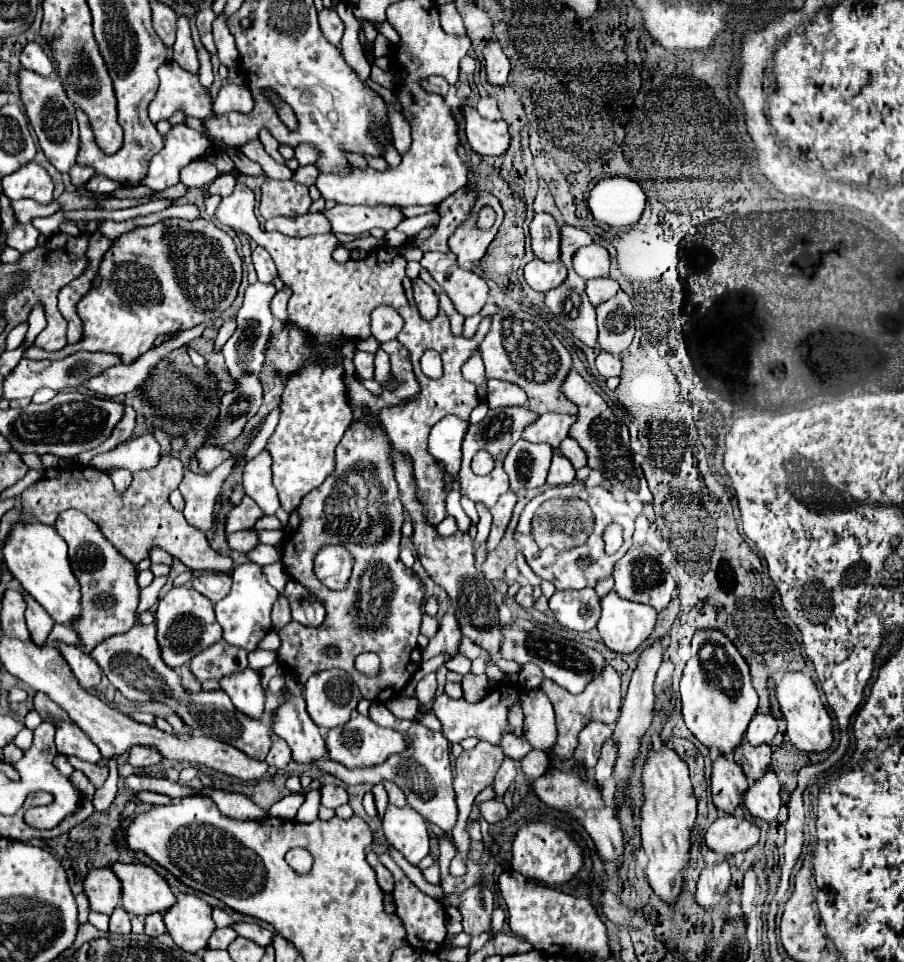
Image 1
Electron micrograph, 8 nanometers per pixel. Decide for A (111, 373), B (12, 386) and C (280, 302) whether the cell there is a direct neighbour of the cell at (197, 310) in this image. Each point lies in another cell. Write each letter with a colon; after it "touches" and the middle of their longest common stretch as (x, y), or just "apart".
A: touches (137, 359)
B: touches (75, 353)
C: apart

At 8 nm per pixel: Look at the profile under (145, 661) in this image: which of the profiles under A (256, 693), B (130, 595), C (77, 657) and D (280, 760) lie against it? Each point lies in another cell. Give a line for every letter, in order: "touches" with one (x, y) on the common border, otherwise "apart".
A: touches (238, 709)
B: touches (112, 635)
C: touches (96, 662)
D: touches (270, 746)

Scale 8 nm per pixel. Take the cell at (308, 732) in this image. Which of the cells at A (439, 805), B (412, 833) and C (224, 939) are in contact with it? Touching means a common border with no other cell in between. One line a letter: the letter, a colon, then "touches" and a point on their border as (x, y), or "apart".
A: touches (318, 758)
B: apart
C: apart

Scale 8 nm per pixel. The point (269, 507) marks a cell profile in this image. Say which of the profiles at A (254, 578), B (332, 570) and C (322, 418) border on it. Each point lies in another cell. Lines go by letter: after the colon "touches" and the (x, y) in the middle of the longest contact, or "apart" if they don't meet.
A: apart
B: apart
C: touches (271, 478)

